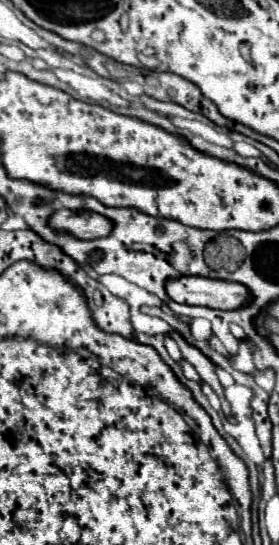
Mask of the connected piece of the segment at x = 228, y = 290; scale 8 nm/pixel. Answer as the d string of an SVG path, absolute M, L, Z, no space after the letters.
M180 276L166 282L166 294L178 304L206 306L220 310L236 310L250 302L250 292L228 280L214 280L204 276Z

